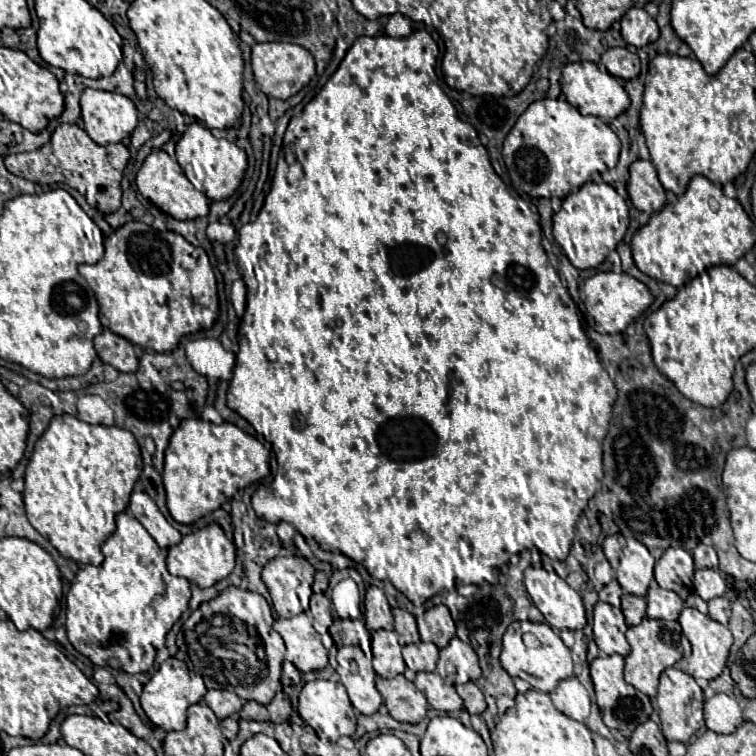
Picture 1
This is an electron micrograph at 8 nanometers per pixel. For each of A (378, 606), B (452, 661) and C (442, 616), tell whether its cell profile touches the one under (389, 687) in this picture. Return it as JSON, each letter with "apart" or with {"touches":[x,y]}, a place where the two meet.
{"A":"apart","B":"apart","C":"apart"}

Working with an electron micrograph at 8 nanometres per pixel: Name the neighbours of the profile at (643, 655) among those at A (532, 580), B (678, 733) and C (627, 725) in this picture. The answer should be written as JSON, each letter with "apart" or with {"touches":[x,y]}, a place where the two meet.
{"A":"apart","B":{"touches":[658,679]},"C":{"touches":[631,684]}}

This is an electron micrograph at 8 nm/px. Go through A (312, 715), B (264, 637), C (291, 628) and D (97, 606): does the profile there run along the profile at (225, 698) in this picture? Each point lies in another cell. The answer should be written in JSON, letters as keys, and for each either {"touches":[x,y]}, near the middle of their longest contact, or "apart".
{"A":"apart","B":{"touches":[227,690]},"C":"apart","D":"apart"}

